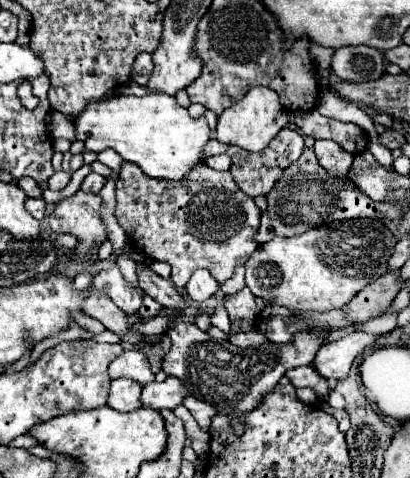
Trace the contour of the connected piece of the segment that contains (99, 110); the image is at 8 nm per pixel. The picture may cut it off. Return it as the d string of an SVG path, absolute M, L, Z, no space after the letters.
M148 93L144 97L120 95L88 103L86 111L74 119L76 139L84 141L88 151L106 147L120 153L124 161L136 163L146 175L158 179L180 181L204 161L204 145L212 139L212 131L204 117L192 117L180 107L176 97L164 93Z

